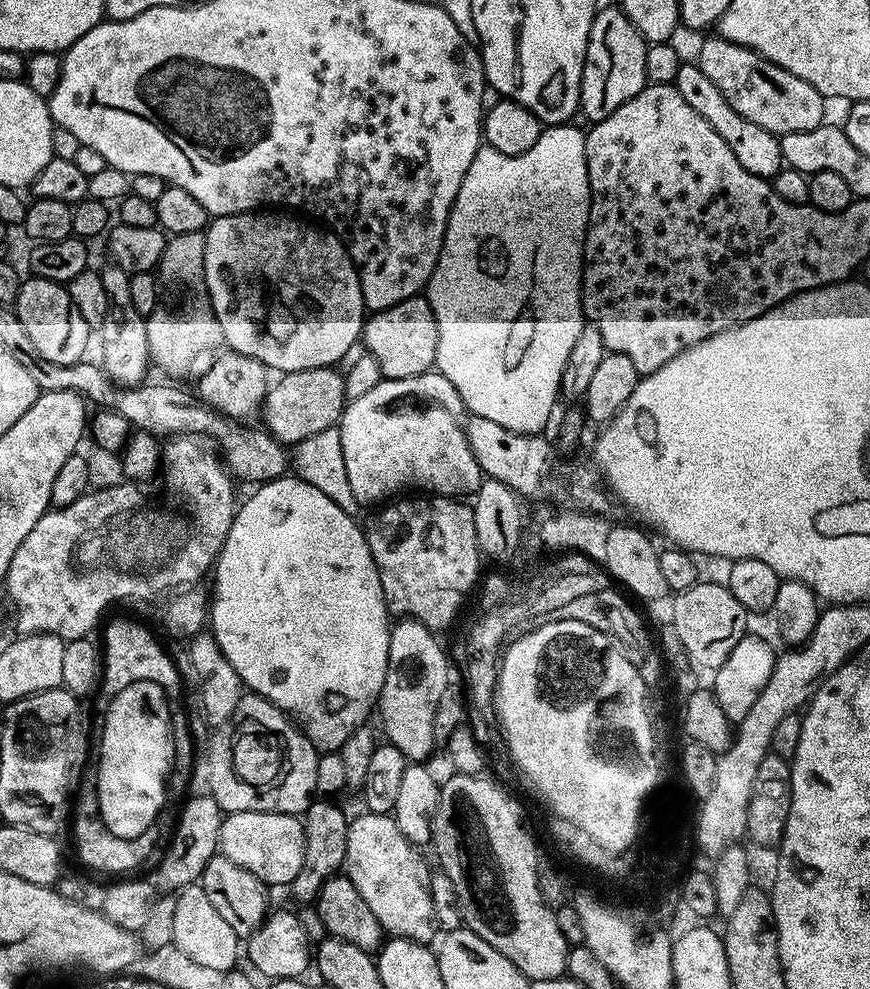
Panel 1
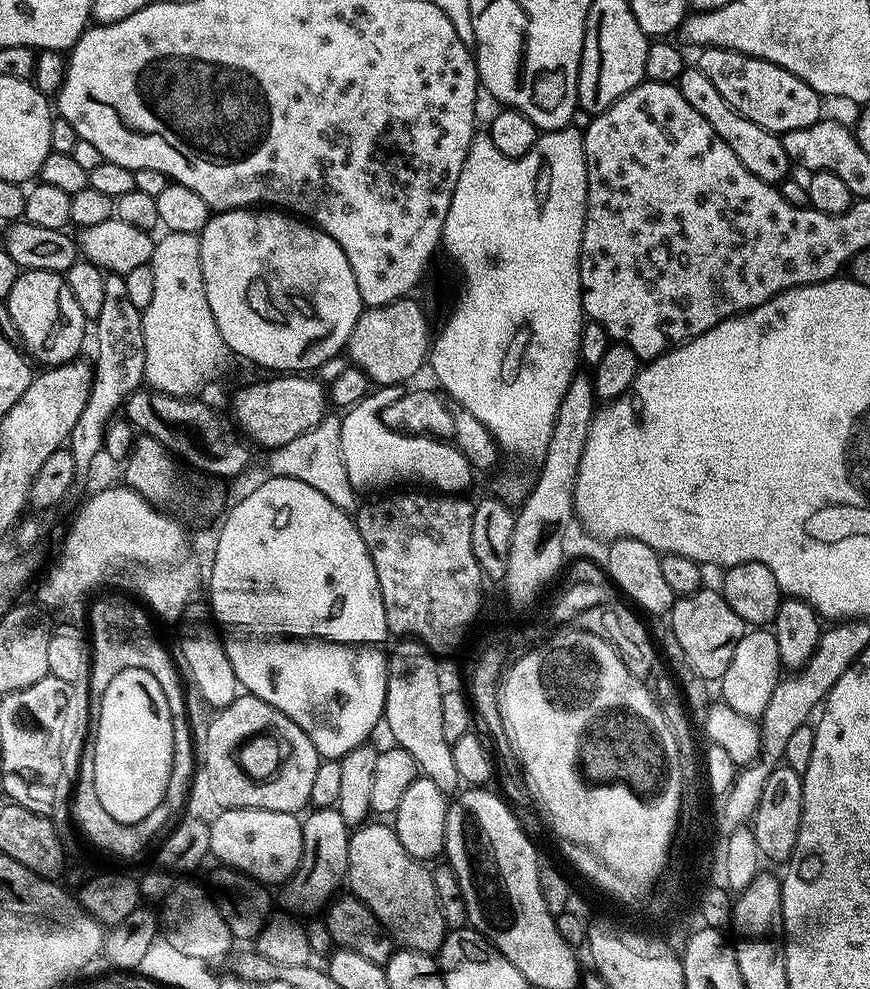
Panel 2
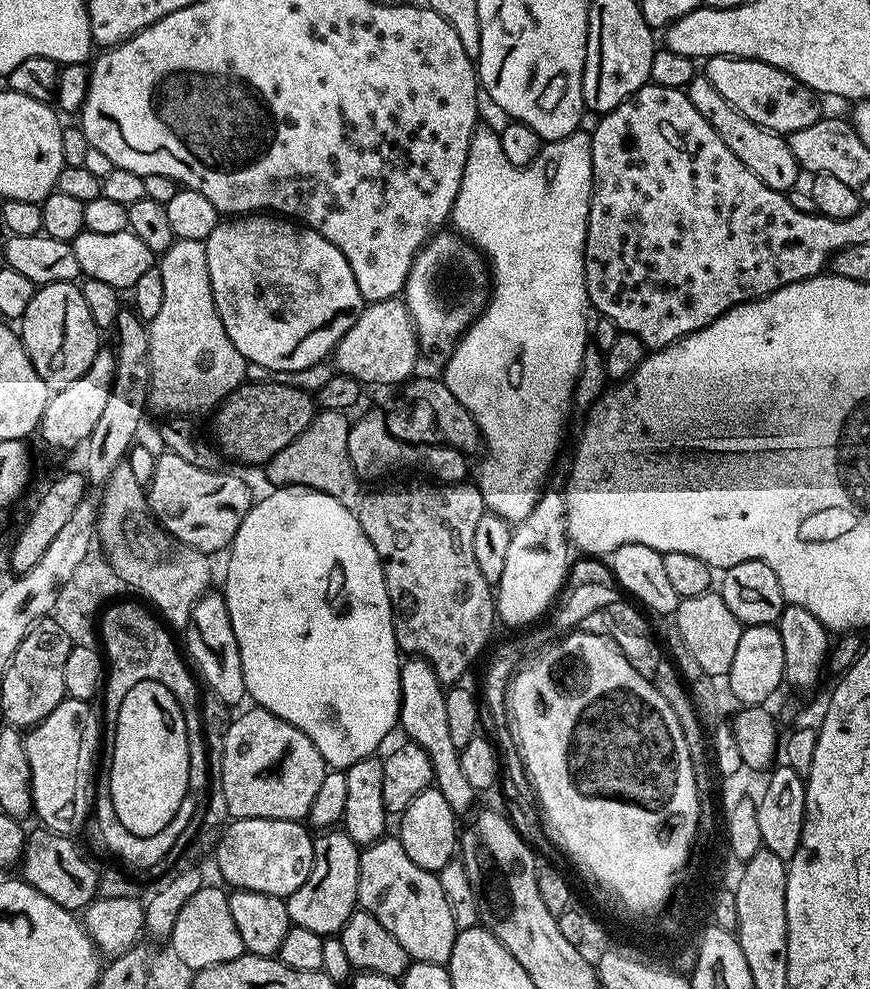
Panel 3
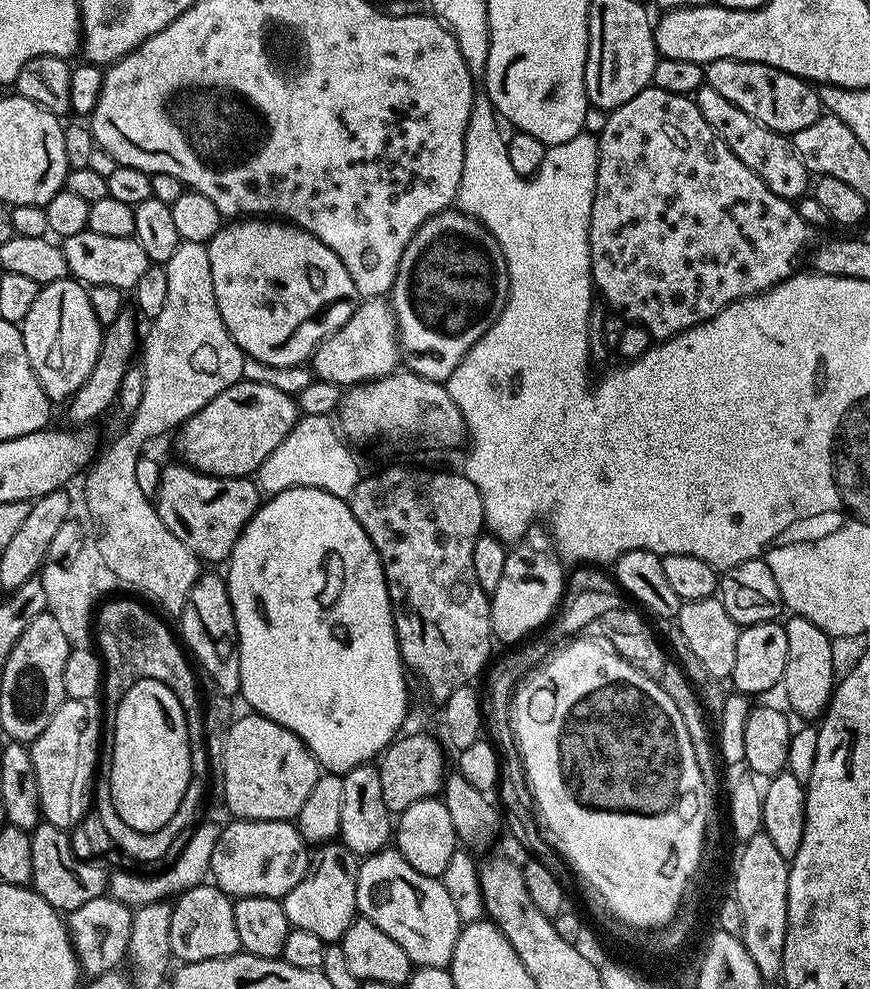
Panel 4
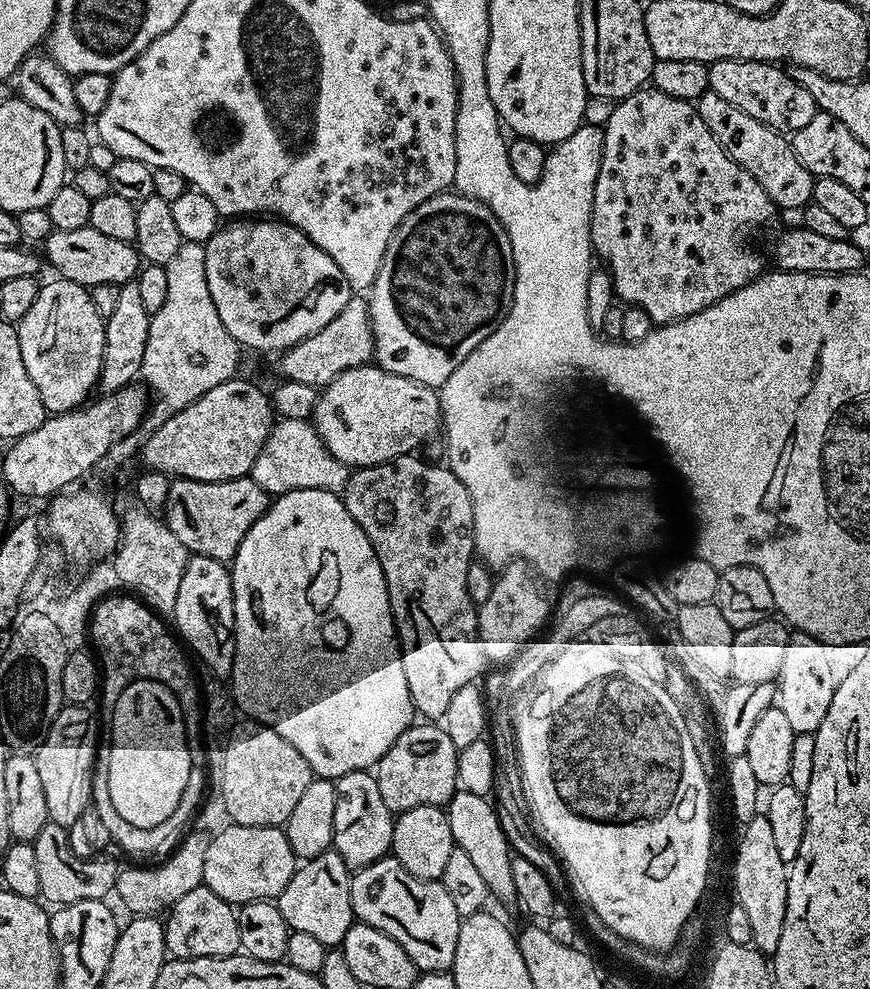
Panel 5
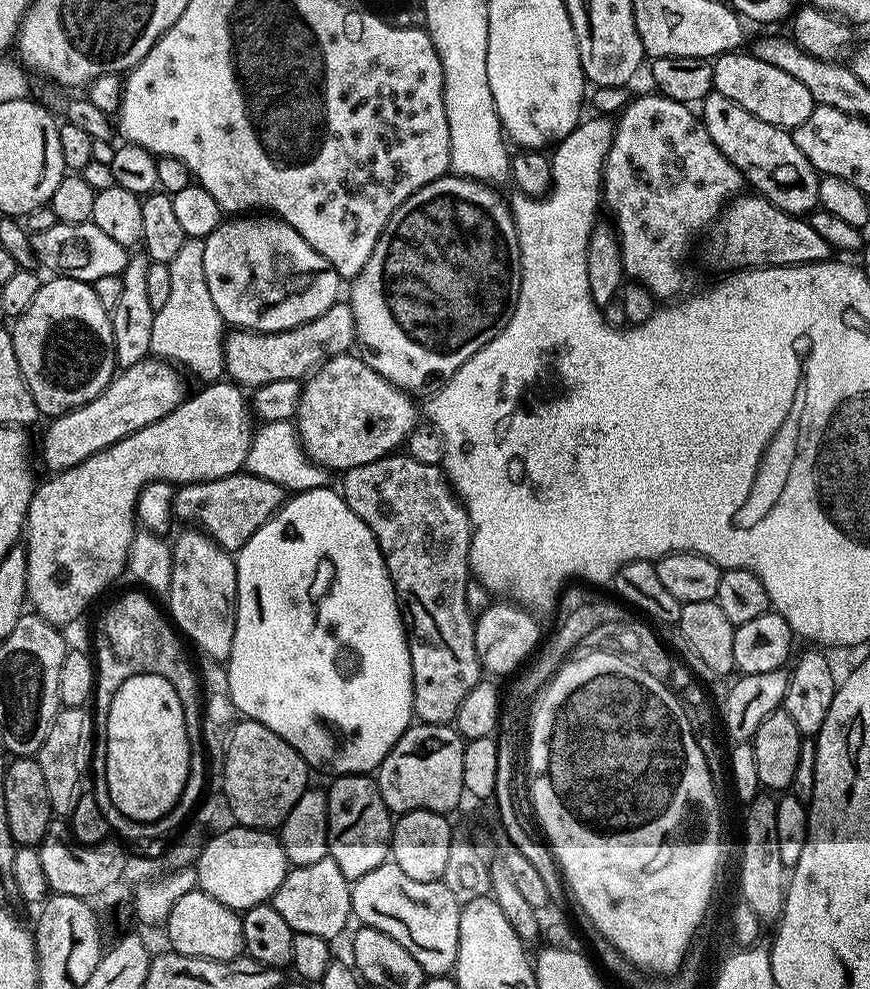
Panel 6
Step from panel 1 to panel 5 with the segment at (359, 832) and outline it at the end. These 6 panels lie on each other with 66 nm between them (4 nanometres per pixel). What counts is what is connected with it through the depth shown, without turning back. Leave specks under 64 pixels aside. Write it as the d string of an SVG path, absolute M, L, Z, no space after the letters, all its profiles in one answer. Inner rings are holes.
M395 858L376 860L352 877L352 911L359 923L374 926L397 940L421 973L451 969L462 918L443 883L414 878Z

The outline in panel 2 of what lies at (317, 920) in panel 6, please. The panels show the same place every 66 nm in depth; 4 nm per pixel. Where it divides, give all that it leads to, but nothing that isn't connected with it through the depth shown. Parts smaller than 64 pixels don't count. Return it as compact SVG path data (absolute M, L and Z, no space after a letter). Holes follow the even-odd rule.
M312 808L302 820L302 838L304 839L304 858L300 862L300 869L297 870L292 879L283 885L284 904L293 913L316 912L327 909L330 901L341 891L348 874L348 837L350 825L342 818L339 808Z

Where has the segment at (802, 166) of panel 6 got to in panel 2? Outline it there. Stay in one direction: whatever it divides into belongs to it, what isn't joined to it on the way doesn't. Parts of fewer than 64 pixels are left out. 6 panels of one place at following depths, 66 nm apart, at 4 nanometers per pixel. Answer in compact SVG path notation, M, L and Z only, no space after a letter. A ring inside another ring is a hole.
M698 66L685 67L679 78L678 87L682 98L686 98L686 102L690 102L690 106L694 106L698 114L702 114L702 118L706 118L714 134L718 134L718 138L722 138L722 142L726 142L726 146L734 150L734 158L738 158L738 162L742 162L742 166L746 166L750 174L773 186L779 185L781 180L789 179L790 161L784 149L783 139L777 133L742 118L738 110L734 110L730 102L726 102L726 98L718 94L718 90L714 90L710 78L706 78L706 74L702 74Z

